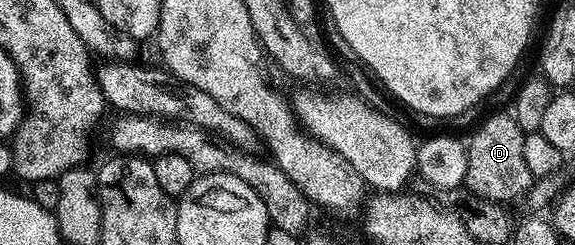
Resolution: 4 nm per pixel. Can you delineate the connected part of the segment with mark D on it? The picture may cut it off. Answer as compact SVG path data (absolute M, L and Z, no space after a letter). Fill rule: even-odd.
M512 114L493 115L477 127L477 132L467 139L467 173L464 186L473 195L498 205L509 205L512 199L525 195L535 183L531 169L523 157L526 132L519 129Z

